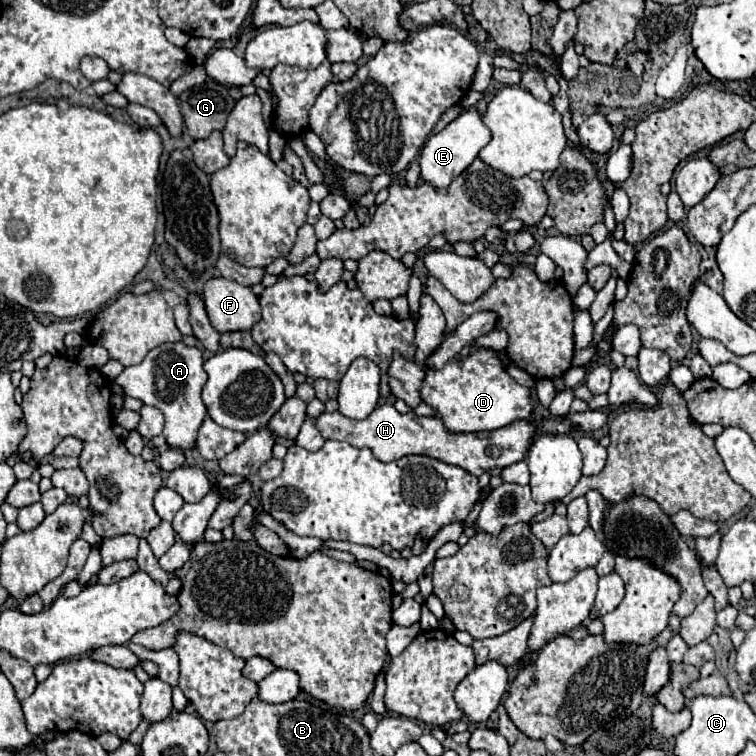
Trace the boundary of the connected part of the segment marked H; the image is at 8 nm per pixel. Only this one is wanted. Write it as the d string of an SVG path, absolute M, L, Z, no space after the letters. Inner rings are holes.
M391 404L377 406L365 420L353 420L341 412L321 412L313 420L317 430L325 440L343 440L355 448L369 448L373 456L381 462L393 462L407 454L425 454L445 464L459 466L473 476L481 476L493 468L505 468L519 460L525 460L531 440L537 434L535 422L515 420L509 426L489 432L449 432L441 418L437 416L417 416L415 412L401 414Z

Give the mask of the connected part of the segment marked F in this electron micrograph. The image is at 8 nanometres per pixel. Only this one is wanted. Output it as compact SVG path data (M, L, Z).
M211 278L203 288L203 302L217 332L249 330L259 322L261 306L251 288L227 278Z

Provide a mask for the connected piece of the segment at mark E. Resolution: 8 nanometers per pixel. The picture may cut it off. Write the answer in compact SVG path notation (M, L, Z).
M463 110L451 124L447 124L441 132L427 138L427 142L421 148L421 180L435 186L435 188L447 188L453 178L457 178L479 154L483 146L491 140L491 132L487 126L483 126L481 114L475 110Z

